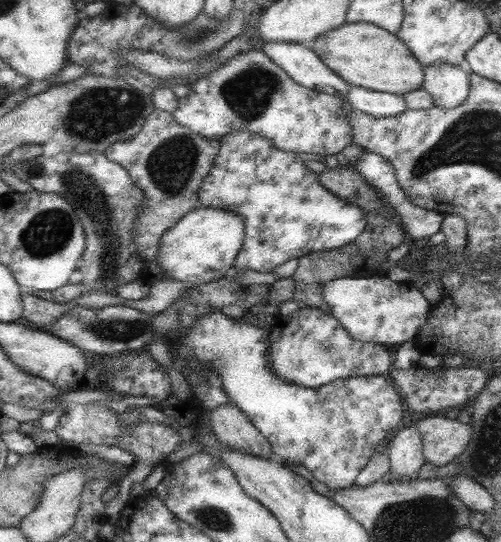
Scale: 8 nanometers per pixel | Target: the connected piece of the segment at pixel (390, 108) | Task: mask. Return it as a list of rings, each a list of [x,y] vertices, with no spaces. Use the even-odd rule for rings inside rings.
[[[350,87],[347,101],[354,110],[379,119],[399,115],[406,109],[404,97],[401,95],[362,87]]]

